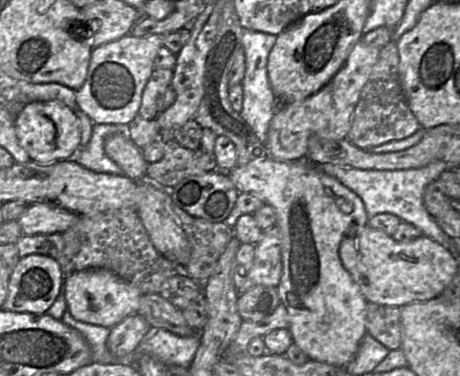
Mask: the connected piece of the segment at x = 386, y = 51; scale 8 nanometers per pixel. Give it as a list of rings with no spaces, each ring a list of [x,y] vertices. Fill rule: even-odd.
[[[389,41],[380,49],[378,60],[363,86],[355,107],[347,140],[361,149],[397,141],[411,136],[421,128],[412,113],[399,77],[397,42]]]

